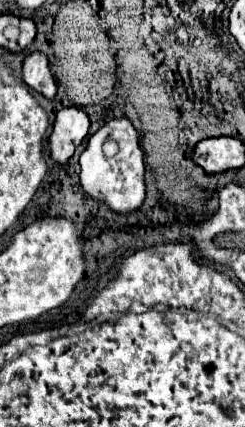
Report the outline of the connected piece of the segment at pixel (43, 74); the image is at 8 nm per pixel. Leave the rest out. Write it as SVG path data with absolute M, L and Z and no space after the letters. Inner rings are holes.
M33 51L25 57L23 79L31 89L45 95L47 99L53 99L57 93L57 85L55 85L55 77L51 73L51 67L49 67L49 59L41 51Z

